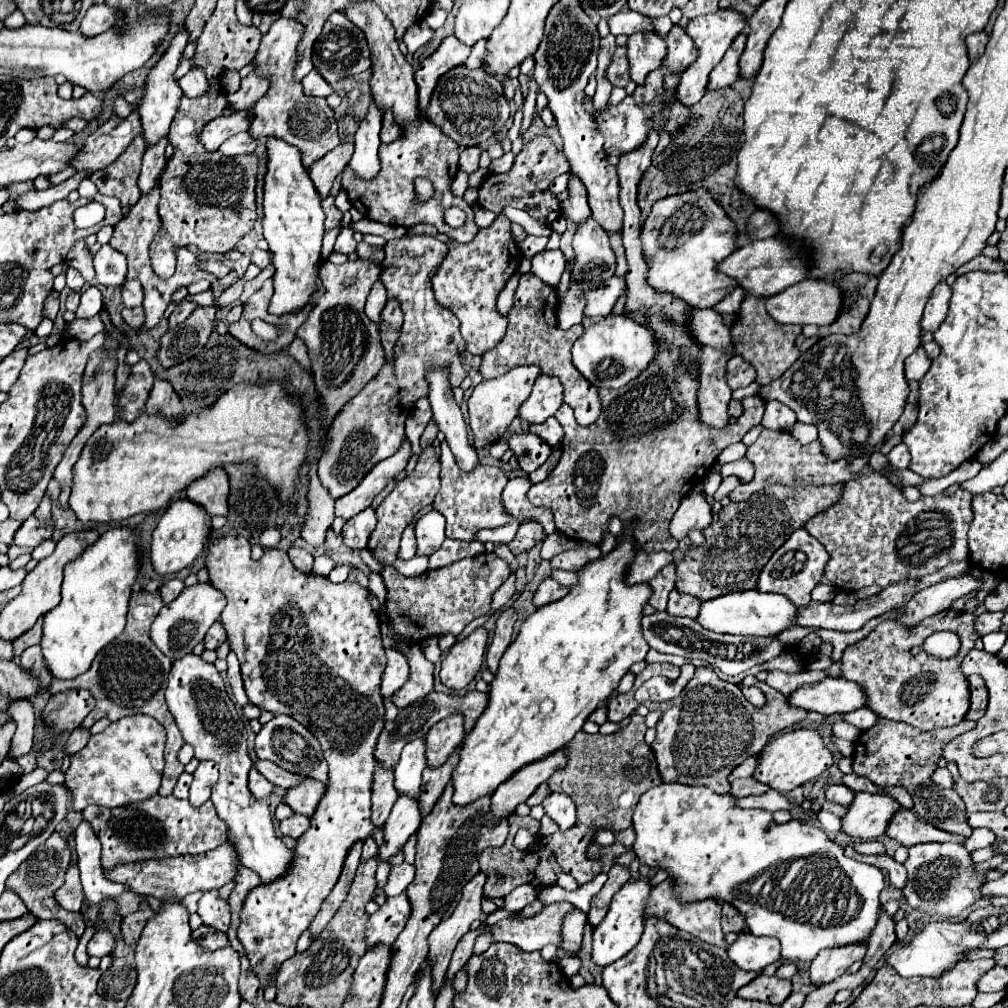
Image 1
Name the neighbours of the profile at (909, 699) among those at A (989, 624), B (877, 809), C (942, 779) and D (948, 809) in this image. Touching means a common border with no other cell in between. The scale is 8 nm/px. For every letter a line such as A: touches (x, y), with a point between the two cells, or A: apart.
A: touches (974, 629)
B: apart
C: apart
D: touches (919, 728)

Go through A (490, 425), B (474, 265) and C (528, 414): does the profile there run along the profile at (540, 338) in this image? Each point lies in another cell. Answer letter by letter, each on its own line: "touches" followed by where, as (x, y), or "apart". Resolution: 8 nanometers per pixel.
A: touches (516, 366)
B: touches (501, 340)
C: touches (558, 380)

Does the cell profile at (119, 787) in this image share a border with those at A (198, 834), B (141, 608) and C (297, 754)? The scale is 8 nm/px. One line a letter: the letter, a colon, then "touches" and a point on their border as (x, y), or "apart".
A: touches (120, 805)
B: touches (165, 739)
C: apart

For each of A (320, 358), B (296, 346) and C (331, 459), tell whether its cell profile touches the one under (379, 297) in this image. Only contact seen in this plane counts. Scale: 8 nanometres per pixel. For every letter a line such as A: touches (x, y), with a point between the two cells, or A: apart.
A: touches (365, 304)
B: apart
C: touches (384, 287)

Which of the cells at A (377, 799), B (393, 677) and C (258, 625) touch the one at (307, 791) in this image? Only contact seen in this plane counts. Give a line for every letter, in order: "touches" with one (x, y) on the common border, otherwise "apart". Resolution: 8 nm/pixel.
A: apart
B: apart
C: touches (320, 800)

